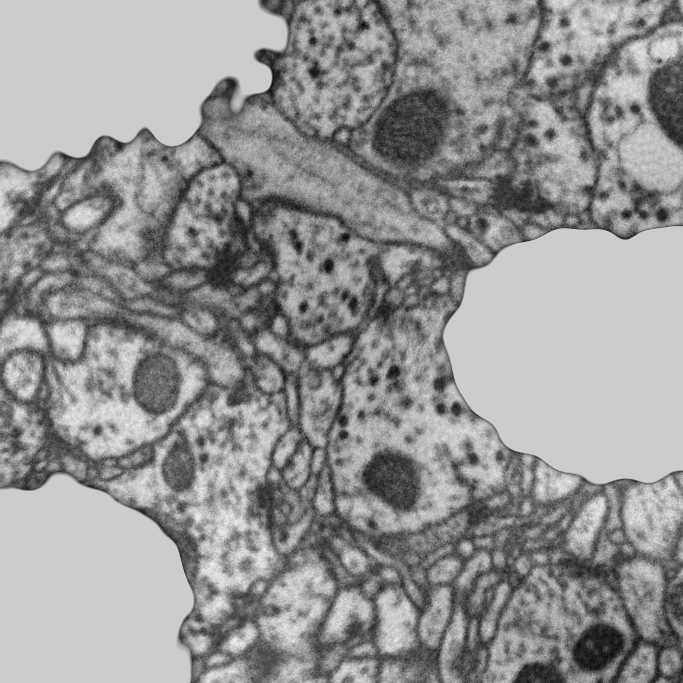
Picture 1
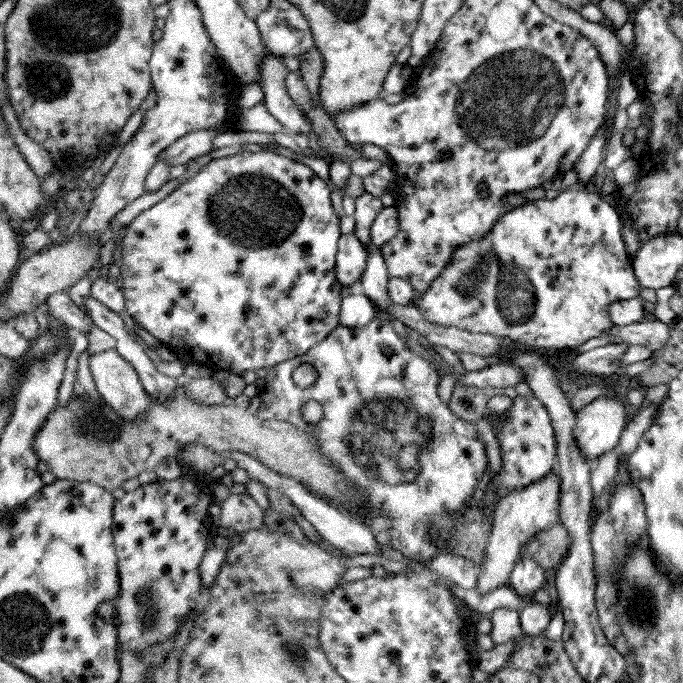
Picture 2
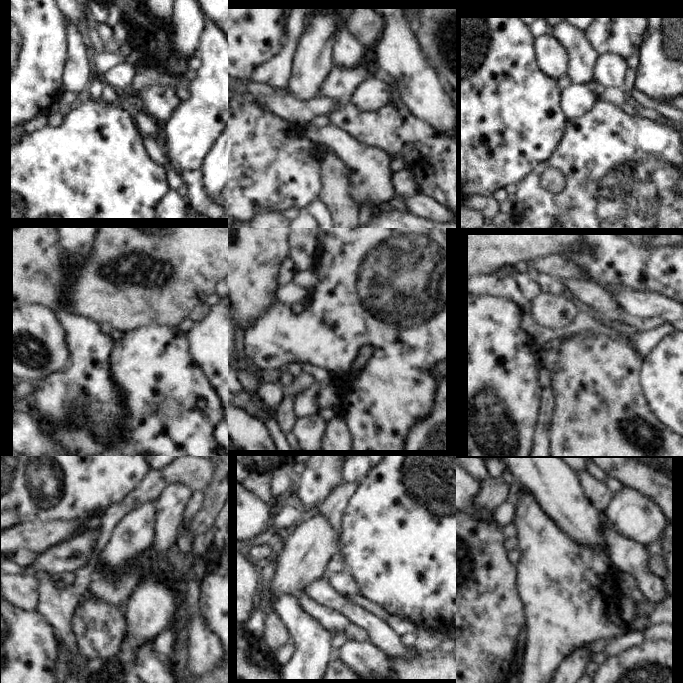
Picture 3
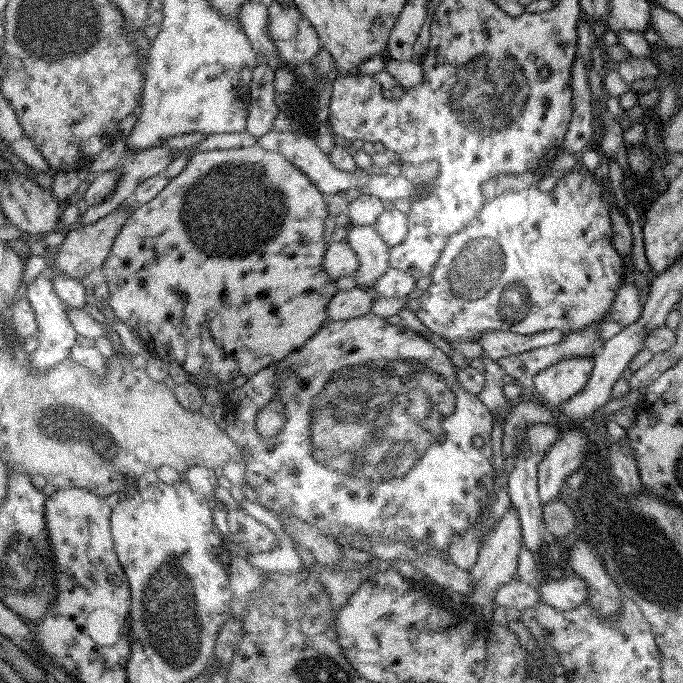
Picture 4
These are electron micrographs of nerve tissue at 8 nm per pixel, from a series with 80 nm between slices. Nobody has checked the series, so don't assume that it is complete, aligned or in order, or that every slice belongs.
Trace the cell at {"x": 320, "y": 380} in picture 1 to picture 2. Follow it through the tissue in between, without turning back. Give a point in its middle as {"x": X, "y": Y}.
{"x": 351, "y": 257}

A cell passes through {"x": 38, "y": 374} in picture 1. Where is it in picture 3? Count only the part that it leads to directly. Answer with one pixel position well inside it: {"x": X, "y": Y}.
{"x": 215, "y": 94}

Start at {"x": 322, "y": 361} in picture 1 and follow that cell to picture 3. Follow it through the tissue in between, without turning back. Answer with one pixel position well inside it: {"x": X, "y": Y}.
{"x": 577, "y": 100}

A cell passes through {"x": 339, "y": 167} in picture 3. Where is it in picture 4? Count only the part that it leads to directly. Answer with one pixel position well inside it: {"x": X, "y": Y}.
{"x": 505, "y": 674}

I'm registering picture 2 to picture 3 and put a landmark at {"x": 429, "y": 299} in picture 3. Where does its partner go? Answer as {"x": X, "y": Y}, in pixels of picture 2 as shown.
{"x": 521, "y": 124}

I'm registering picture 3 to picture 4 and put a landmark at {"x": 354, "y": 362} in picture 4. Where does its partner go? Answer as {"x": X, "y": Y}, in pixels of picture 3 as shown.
{"x": 605, "y": 155}

